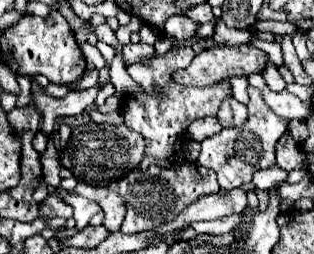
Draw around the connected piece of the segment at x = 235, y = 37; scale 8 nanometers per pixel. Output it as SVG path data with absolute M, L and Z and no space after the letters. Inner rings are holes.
M215 19L215 33L213 33L213 39L219 43L219 45L247 45L249 39L251 39L251 31L245 31L245 29L233 29L233 27L227 27L223 23L223 19Z

